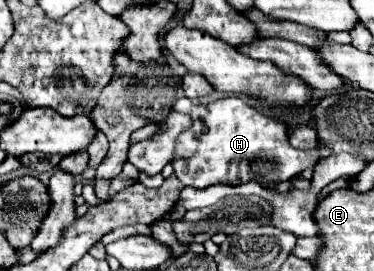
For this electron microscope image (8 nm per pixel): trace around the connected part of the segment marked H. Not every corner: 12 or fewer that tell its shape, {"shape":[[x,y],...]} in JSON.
{"shape":[[240,97],[192,117],[174,147],[186,187],[282,183],[318,163]]}

